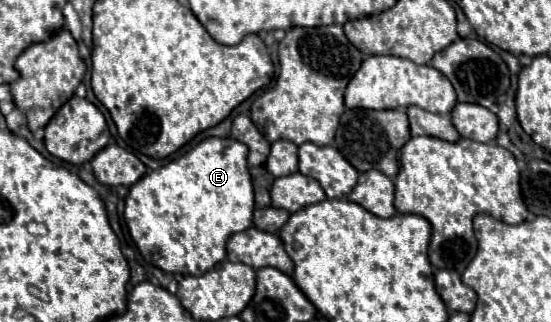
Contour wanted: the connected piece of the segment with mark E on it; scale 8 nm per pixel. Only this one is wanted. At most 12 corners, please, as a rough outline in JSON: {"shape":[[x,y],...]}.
{"shape":[[209,137],[143,175],[145,261],[203,275],[253,225],[247,147]]}

